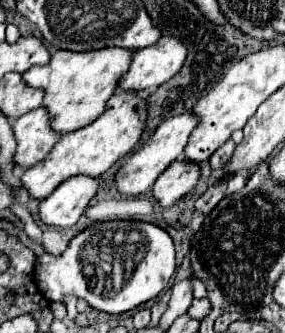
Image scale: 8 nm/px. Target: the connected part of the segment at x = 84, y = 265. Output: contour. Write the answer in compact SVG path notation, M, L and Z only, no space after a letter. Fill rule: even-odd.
M133 220L95 224L79 232L69 242L65 254L51 256L45 252L35 262L35 282L47 300L59 302L65 294L75 294L77 298L83 298L91 308L107 314L123 314L157 298L167 288L173 272L175 272L175 248L171 236L159 226ZM115 254L119 254L121 260L115 260Z

